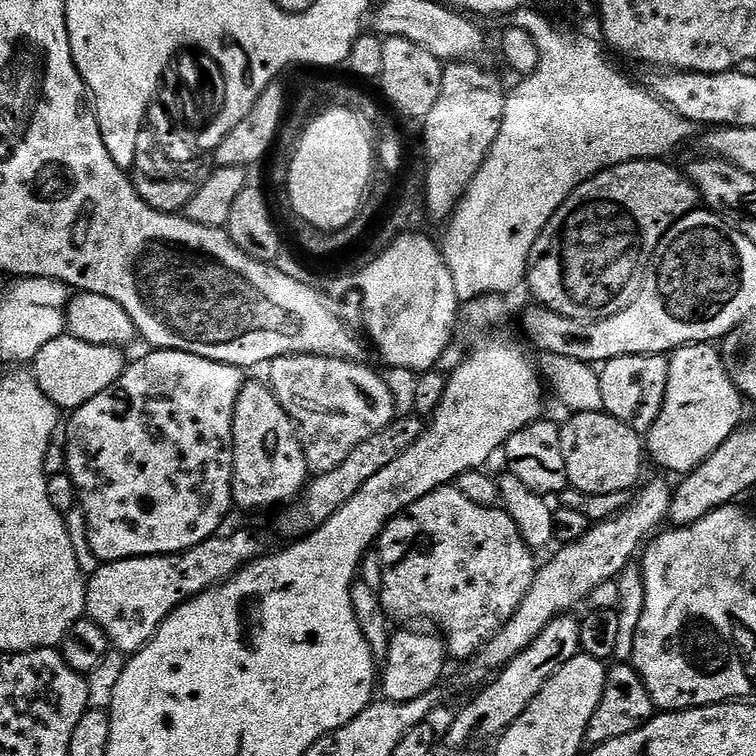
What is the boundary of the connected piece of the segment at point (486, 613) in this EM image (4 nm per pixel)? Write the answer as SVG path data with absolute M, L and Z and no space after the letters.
M445 486L434 490L423 496L418 502L414 502L406 511L399 512L380 533L378 551L382 562L382 586L378 591L388 619L393 622L399 622L399 620L433 620L440 627L438 632L448 649L449 657L453 661L460 660L459 662L471 660L487 644L491 636L506 621L512 619L513 614L516 613L522 602L522 598L530 590L538 571L538 563L536 564L535 558L532 557L535 556L533 549L529 548L522 538L522 534L518 534L518 526L514 522L514 518L510 518L510 514L504 511L503 507L487 508L486 506L478 506L478 502L470 502L470 498L466 498L466 494L462 494L459 487L456 486Z

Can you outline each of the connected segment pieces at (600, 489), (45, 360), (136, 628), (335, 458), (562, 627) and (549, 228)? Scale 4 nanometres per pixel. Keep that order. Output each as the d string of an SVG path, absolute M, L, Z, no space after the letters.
M606 411L573 412L568 418L568 421L560 424L560 437L569 485L591 496L631 493L641 483L640 467L644 460L646 464L646 444L641 433L626 426L626 422L618 422L618 418Z
M65 334L54 338L54 342L46 342L46 346L38 350L35 360L31 361L30 374L38 386L42 386L42 394L46 394L57 408L75 410L118 382L126 367L124 355L125 349L94 346L94 342L82 342L82 338Z
M232 532L229 536L217 534L190 550L174 556L135 556L129 560L113 560L101 563L100 569L88 580L87 615L108 636L109 645L117 652L139 652L155 636L162 622L179 604L191 596L202 594L213 584L227 580L239 568L245 568L253 560L265 555L264 544L252 532Z
M298 354L280 356L267 365L267 383L278 398L282 410L286 410L286 414L296 425L300 433L300 445L304 448L304 457L313 473L329 472L342 466L342 462L350 458L350 454L359 444L366 442L374 434L378 434L378 430L397 419L398 411L396 412L396 400L392 397L391 386L374 369L367 368L364 364L355 364L356 362L352 358L343 360L337 356Z
M572 614L556 616L522 654L518 654L495 677L489 679L475 693L476 697L457 714L448 728L448 744L452 748L464 748L467 744L476 744L479 740L495 741L509 726L538 698L542 686L570 662L570 658L581 655L580 620Z
M631 160L605 172L592 176L582 186L578 186L562 202L562 206L546 222L542 234L534 242L528 255L526 288L532 291L537 305L563 316L575 316L578 320L601 320L610 318L640 293L644 276L648 273L648 263L662 238L688 212L697 211L698 193L695 184L670 165L658 160Z

